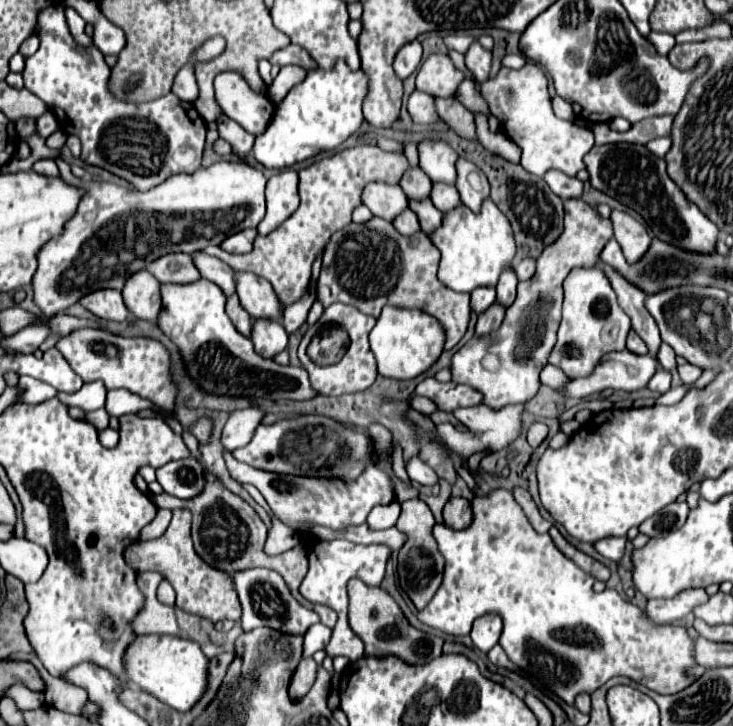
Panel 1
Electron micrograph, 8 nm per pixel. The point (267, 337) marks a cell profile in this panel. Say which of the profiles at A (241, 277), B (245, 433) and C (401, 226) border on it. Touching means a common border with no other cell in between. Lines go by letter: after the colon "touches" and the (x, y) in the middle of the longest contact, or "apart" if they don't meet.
A: touches (267, 318)
B: apart
C: apart

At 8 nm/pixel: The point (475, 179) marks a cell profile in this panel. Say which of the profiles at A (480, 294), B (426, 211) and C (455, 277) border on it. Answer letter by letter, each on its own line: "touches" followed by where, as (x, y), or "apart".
A: apart
B: apart
C: touches (474, 210)

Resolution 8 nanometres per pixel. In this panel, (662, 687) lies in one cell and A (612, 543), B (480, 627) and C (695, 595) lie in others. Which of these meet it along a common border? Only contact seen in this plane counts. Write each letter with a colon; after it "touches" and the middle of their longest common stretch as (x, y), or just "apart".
A: apart
B: touches (486, 614)
C: touches (656, 622)

